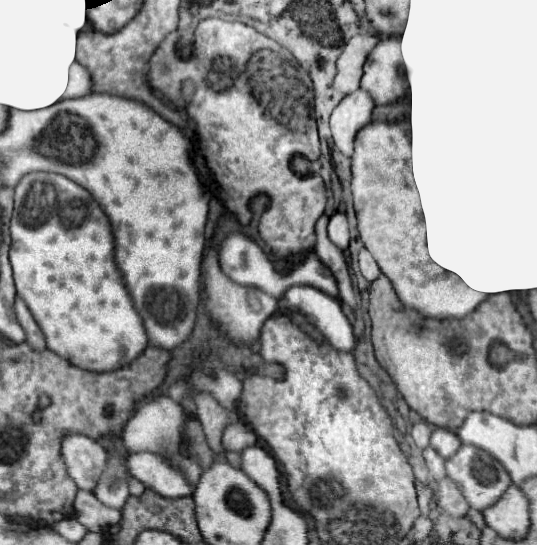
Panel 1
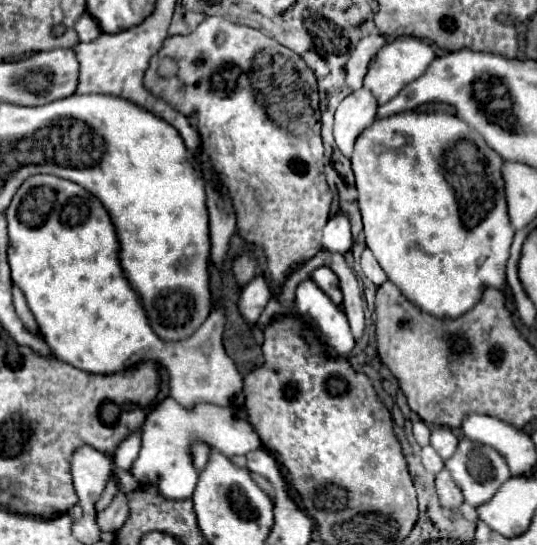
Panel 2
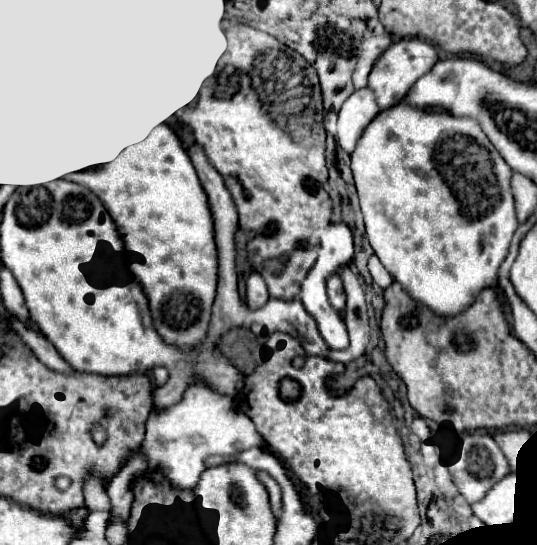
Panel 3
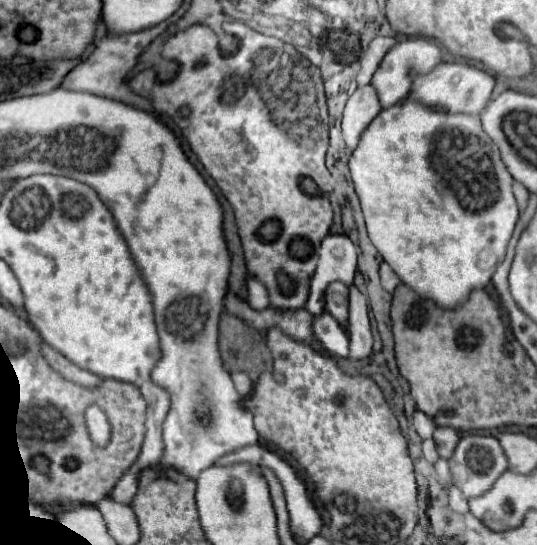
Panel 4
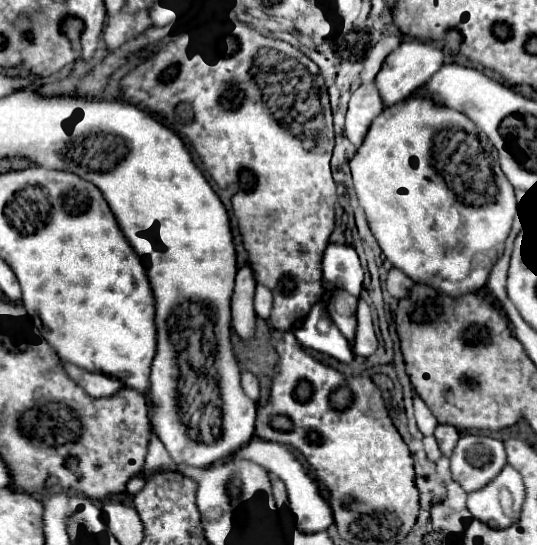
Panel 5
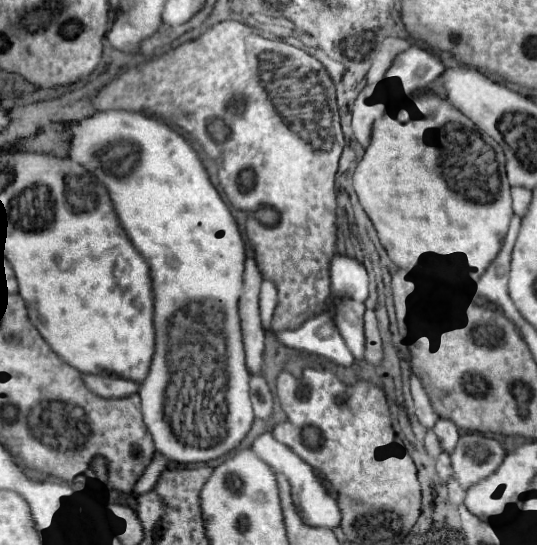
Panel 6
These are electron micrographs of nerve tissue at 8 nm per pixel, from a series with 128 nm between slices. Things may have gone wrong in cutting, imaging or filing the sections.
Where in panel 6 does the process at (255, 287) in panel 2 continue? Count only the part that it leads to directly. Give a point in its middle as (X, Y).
(269, 295)

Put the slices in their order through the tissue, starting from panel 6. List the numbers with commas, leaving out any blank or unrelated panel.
6, 5, 4, 3, 2, 1

